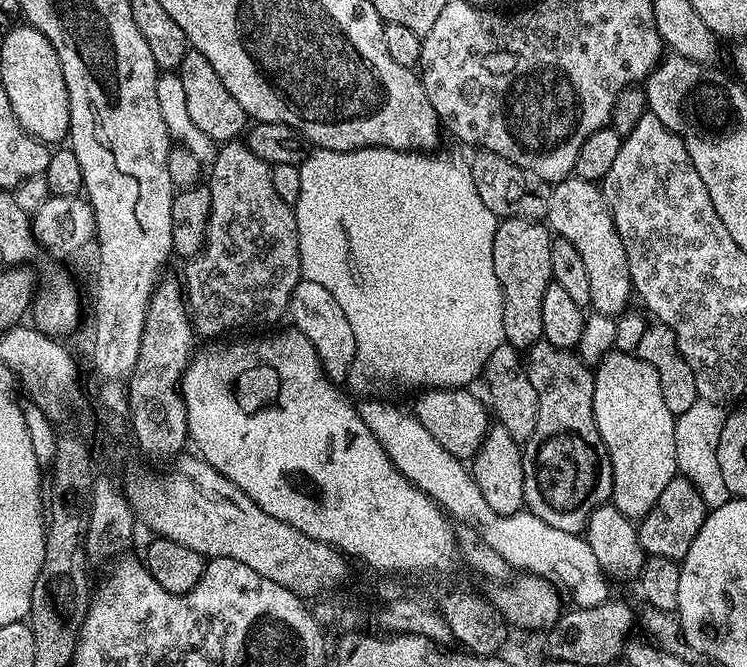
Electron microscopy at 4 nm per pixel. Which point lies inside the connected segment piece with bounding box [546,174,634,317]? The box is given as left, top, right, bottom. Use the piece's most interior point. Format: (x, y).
(577, 211)

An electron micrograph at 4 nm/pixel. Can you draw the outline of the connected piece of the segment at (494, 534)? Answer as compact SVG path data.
M370 396L357 399L355 406L362 422L382 443L388 457L395 459L399 450L406 449L403 473L407 480L435 500L454 520L456 518L472 528L480 527L478 535L506 560L512 570L533 576L547 574L561 589L572 588L571 603L578 608L598 606L610 599L607 588L610 581L598 566L598 558L594 558L594 550L590 550L583 535L546 526L542 518L527 510L496 516L494 510L486 506L482 494L478 494L469 467L443 449L413 413Z

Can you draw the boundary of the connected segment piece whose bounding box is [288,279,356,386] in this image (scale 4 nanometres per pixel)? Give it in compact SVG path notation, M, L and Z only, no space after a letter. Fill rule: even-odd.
M301 279L288 303L288 316L291 327L306 334L306 338L310 338L310 346L314 346L318 354L320 365L324 368L324 375L337 386L343 385L347 381L356 357L356 343L350 318L346 318L342 306L334 302L334 294L330 294L330 290L322 290L318 282Z

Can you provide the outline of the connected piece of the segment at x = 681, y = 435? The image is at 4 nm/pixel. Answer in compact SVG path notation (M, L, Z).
M697 398L694 406L686 414L676 417L674 426L674 446L676 447L676 467L679 475L686 477L702 494L709 509L722 506L730 493L718 466L718 438L722 438L725 409L721 405Z

